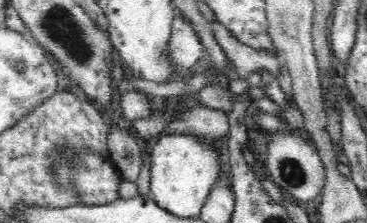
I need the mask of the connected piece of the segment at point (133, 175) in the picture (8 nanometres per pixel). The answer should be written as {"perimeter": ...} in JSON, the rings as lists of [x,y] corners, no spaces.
{"perimeter":[[[110,129],[107,136],[107,148],[107,157],[114,164],[121,179],[135,183],[143,166],[141,149],[135,137],[123,129]]]}

